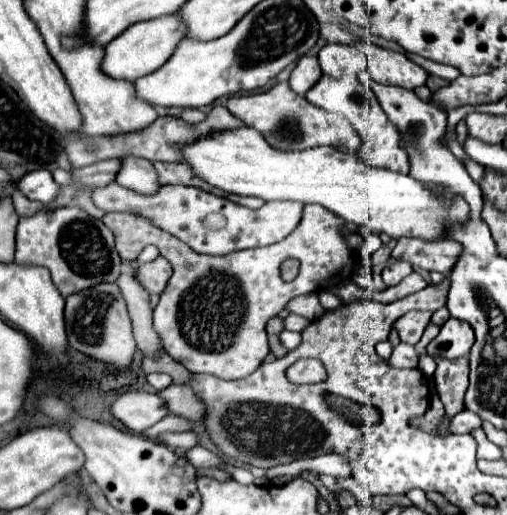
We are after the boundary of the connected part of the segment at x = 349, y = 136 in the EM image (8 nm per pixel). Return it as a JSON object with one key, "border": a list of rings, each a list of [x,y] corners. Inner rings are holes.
{"border":[[[278,83],[270,91],[254,93],[254,95],[234,95],[226,101],[226,109],[238,117],[244,125],[254,127],[264,135],[264,139],[282,151],[304,151],[320,145],[332,145],[332,147],[348,147],[350,151],[358,151],[362,141],[358,139],[358,133],[342,115],[328,113],[312,103],[308,103],[304,97],[296,95],[288,83]]]}

